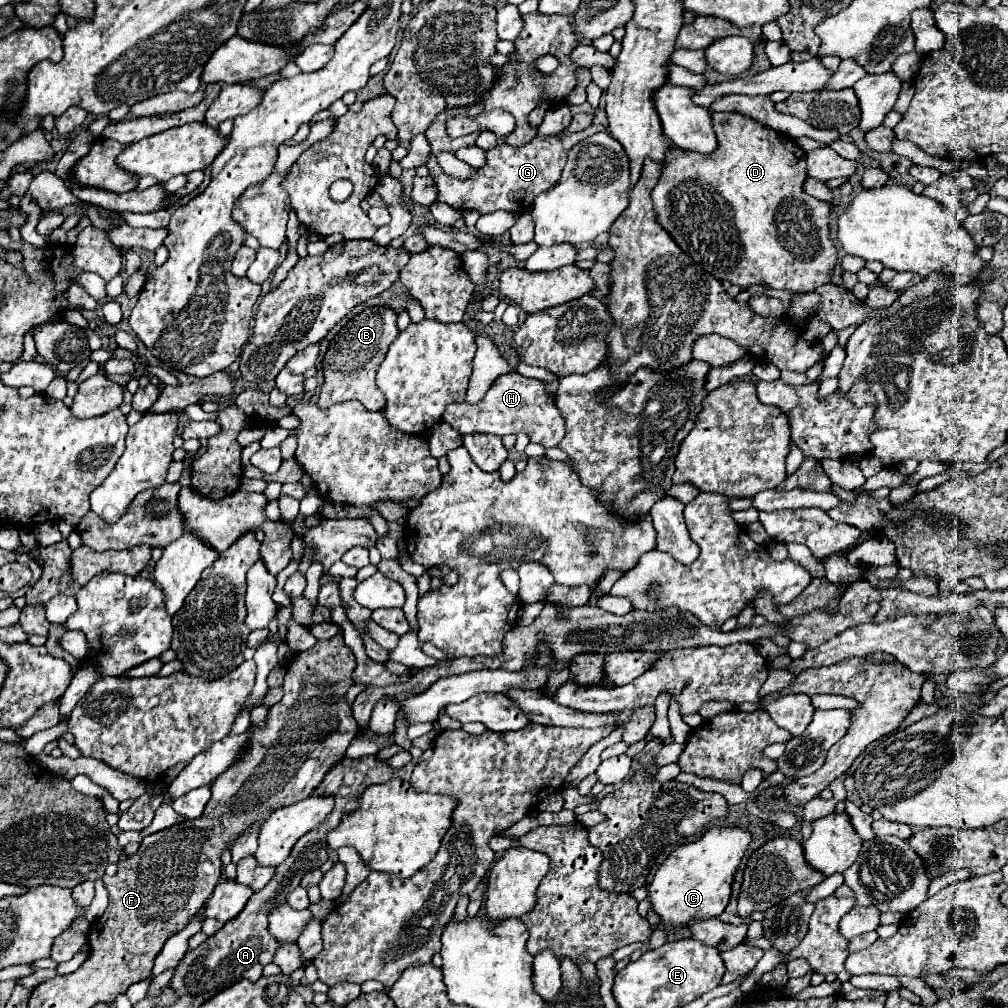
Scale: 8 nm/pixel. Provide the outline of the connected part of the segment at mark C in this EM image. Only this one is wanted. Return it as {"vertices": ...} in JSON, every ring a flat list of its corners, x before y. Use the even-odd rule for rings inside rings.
{"vertices":[[712,827,702,839,688,845,678,845,666,863,656,871,648,887,652,911,664,925,672,927,718,917,728,905,732,877,748,843,750,833,738,827]]}

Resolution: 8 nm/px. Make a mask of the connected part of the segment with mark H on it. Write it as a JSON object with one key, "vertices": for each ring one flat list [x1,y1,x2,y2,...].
{"vertices":[[506,373,492,381,484,399,478,403,454,401,446,405,442,421,456,429,460,435,508,435,526,433,532,443,542,443,544,447,554,447,564,437,564,417,556,405,556,393,548,393,548,383,538,379,528,379,520,373]]}

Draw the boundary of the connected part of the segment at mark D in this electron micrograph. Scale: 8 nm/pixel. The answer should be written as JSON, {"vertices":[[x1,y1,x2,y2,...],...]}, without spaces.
{"vertices":[[712,113,712,125,716,131,716,139,718,139,718,147,708,153,696,153,696,151,686,151,680,149,676,145,670,145,666,151,666,159,664,159,664,169,662,169,662,177,658,181,658,185,652,191,652,201,654,201,654,209,656,209,656,221,662,225,662,229,676,241,676,245,690,255,706,273,710,273,712,277,720,279,720,281,730,281,742,289,746,289,748,285,754,283,768,283,774,289,792,289,792,291,814,291,816,287,820,287,822,283,830,281,830,273,832,267,838,261,838,253,834,243,828,237,828,217,830,217,830,203,826,201,818,201,812,195,808,195,804,191,804,181,806,181,806,153,794,143,792,137,784,137,782,133,760,125,758,121,740,115,740,113]]}

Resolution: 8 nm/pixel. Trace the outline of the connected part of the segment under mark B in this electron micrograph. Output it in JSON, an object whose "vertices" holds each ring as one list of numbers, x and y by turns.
{"vertices":[[366,307,362,313,354,315,348,323,344,323,322,357,324,383,318,397,318,407,328,409,334,403,358,399,368,411,382,411,384,395,376,387,374,375,380,363,384,361,388,343,392,343,396,335,396,311,392,307]]}

